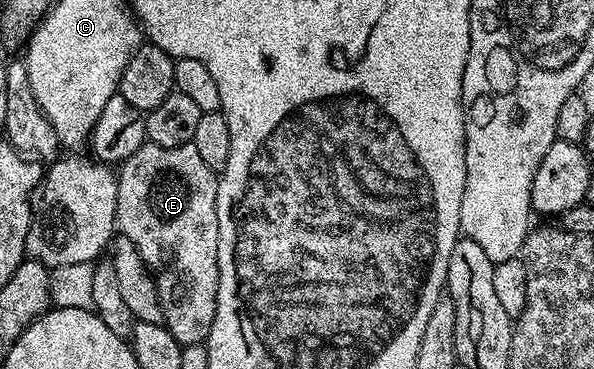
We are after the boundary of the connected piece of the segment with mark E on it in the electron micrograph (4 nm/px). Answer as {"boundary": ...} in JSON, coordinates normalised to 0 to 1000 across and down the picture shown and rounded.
{"boundary":[[[244,388],[197,458],[199,545],[195,618],[229,667],[236,699],[251,721],[276,840],[273,875],[308,938],[345,932],[364,862],[367,827],[367,604],[364,602],[364,526],[367,477],[330,417],[325,390],[278,401]]]}

